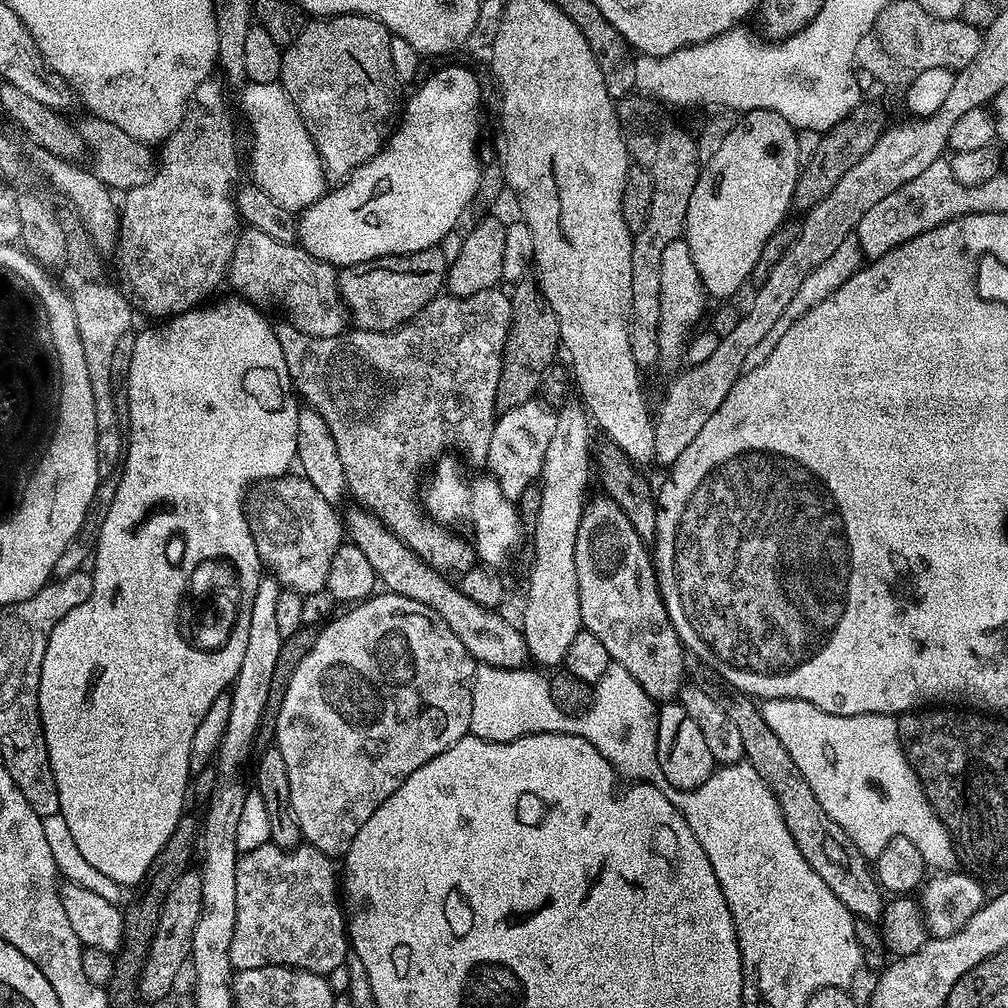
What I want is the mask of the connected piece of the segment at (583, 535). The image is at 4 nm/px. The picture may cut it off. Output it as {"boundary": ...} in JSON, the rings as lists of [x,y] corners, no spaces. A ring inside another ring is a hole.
{"boundary":[[[599,498],[584,508],[584,514],[580,518],[578,526],[578,538],[574,546],[574,566],[578,570],[578,602],[580,603],[580,623],[583,631],[594,634],[594,638],[598,638],[602,642],[602,646],[606,646],[606,654],[610,654],[613,664],[618,666],[626,666],[626,670],[630,670],[630,674],[634,674],[634,678],[638,682],[638,686],[642,686],[642,690],[646,690],[646,694],[653,701],[668,702],[677,695],[680,681],[678,676],[682,674],[682,645],[676,637],[676,630],[670,622],[670,618],[666,614],[666,606],[664,600],[660,596],[660,588],[656,584],[656,572],[654,569],[654,560],[650,555],[649,549],[638,538],[638,534],[634,530],[634,526],[630,526],[630,518],[626,518],[626,514],[622,514],[622,510],[618,510],[618,506],[612,500],[607,498]]]}

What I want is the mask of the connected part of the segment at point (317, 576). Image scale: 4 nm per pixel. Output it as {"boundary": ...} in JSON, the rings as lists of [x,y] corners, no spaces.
{"boundary":[[[285,474],[276,480],[267,481],[268,500],[250,516],[254,546],[260,555],[260,563],[268,569],[281,585],[292,588],[306,597],[323,592],[328,586],[330,564],[334,554],[346,536],[346,528],[336,517],[337,509],[303,475]]]}

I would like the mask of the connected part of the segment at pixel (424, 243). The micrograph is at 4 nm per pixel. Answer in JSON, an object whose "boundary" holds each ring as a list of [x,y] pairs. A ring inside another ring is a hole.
{"boundary":[[[440,68],[412,97],[407,97],[402,108],[402,115],[398,123],[385,142],[383,150],[370,162],[366,162],[357,172],[352,173],[347,180],[331,190],[325,191],[318,202],[314,202],[309,208],[305,208],[298,216],[298,244],[314,258],[318,258],[327,264],[347,266],[350,264],[361,264],[367,260],[377,260],[383,256],[405,256],[407,252],[417,252],[427,248],[437,247],[444,237],[449,236],[457,227],[460,215],[471,205],[476,198],[478,182],[482,171],[482,163],[476,157],[476,135],[480,132],[480,84],[476,76],[468,68]]]}

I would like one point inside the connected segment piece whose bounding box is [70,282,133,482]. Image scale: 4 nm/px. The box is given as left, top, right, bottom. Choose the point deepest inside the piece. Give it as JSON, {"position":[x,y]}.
{"position":[103,314]}

